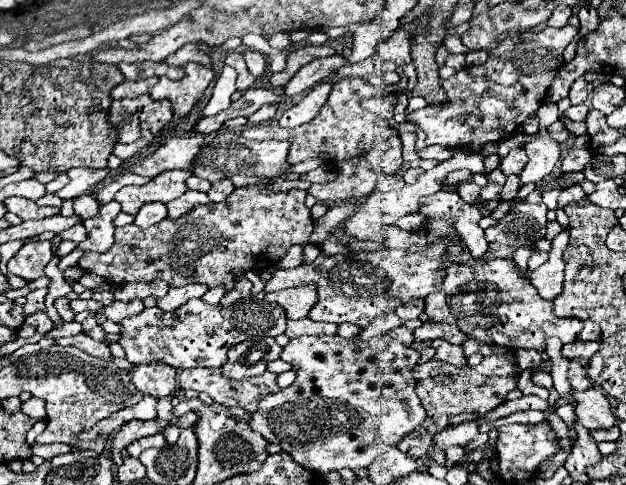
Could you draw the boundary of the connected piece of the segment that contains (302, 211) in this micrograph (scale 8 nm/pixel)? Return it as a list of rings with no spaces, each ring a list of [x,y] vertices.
[[[260,180],[256,184],[250,184],[246,188],[236,188],[224,202],[208,204],[194,208],[188,216],[182,216],[178,220],[162,220],[150,228],[138,228],[136,224],[128,224],[122,228],[116,228],[116,240],[112,248],[104,254],[92,254],[84,252],[84,256],[78,260],[80,268],[84,272],[92,272],[102,276],[106,282],[114,286],[122,286],[126,282],[152,282],[152,280],[166,280],[170,286],[186,286],[186,284],[206,284],[210,288],[214,286],[226,286],[228,290],[236,282],[236,278],[246,272],[262,272],[272,264],[278,264],[278,260],[288,252],[294,244],[306,244],[314,224],[310,222],[310,210],[304,206],[306,190],[286,190],[286,192],[268,192],[270,180]]]

